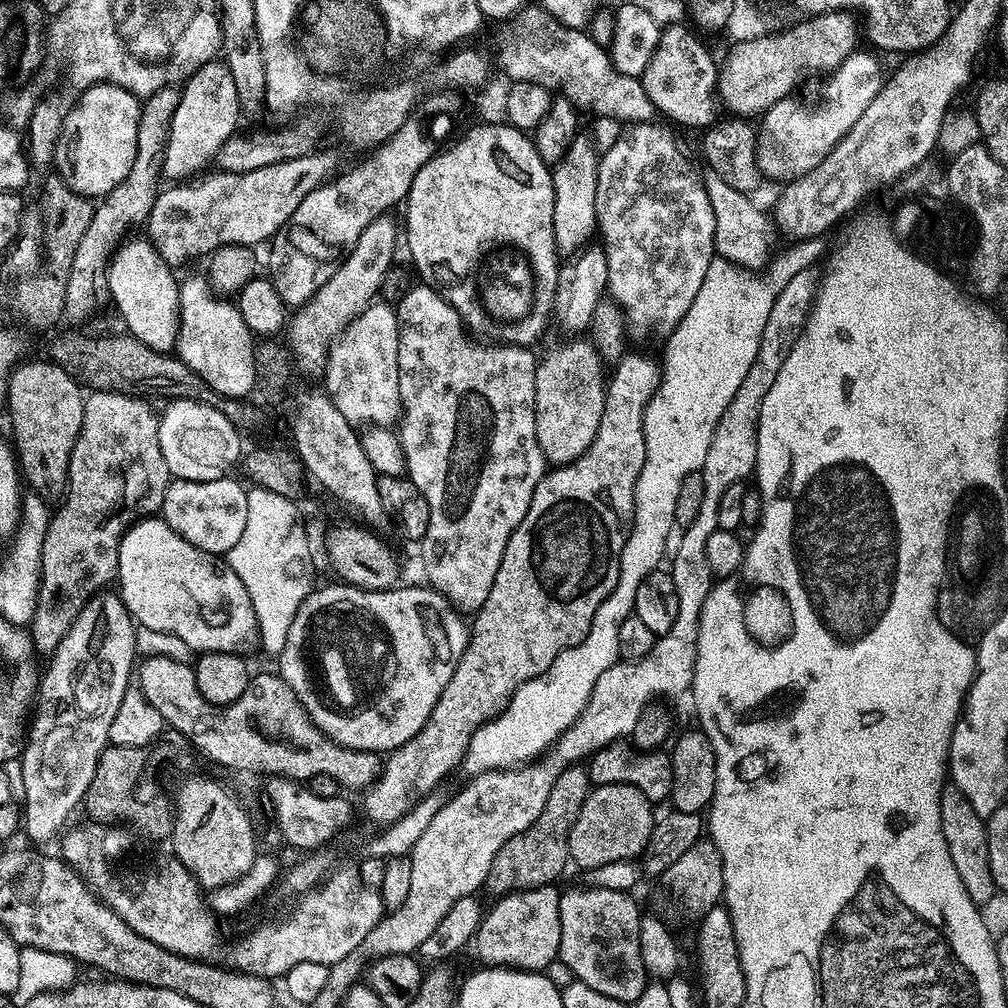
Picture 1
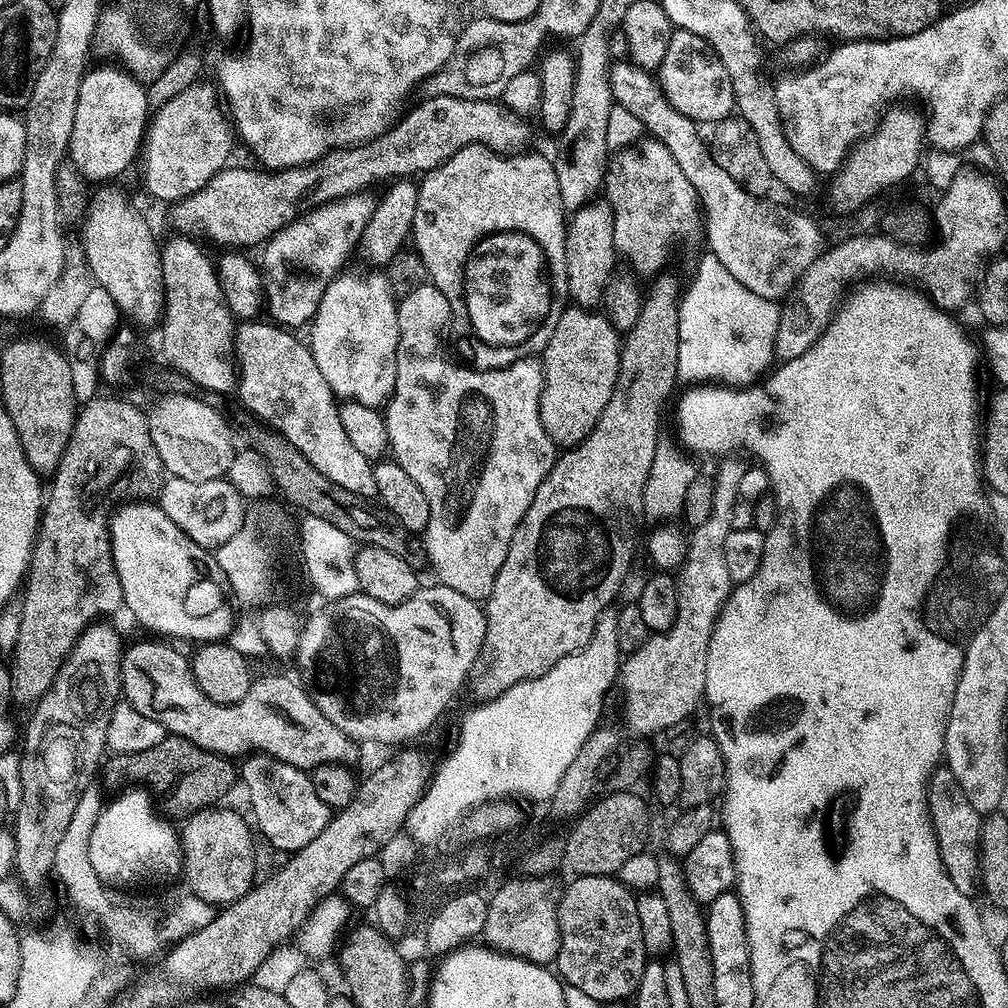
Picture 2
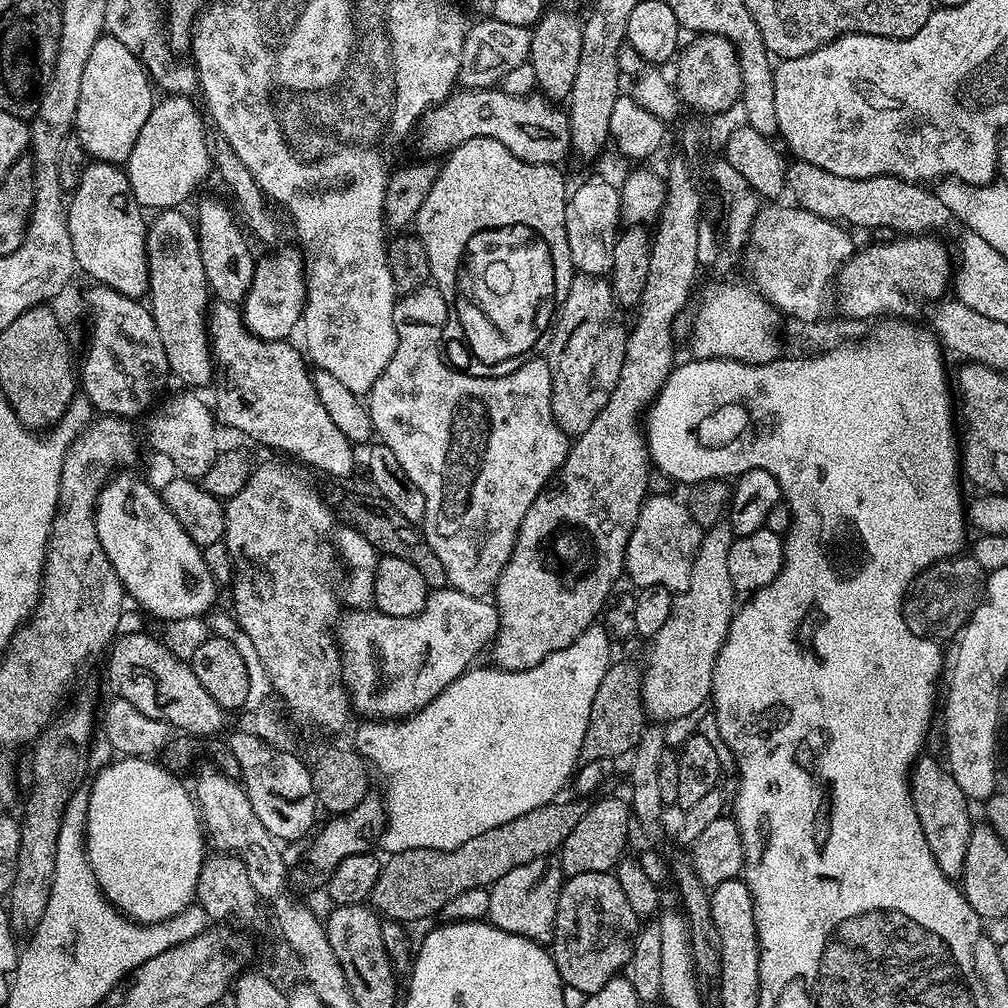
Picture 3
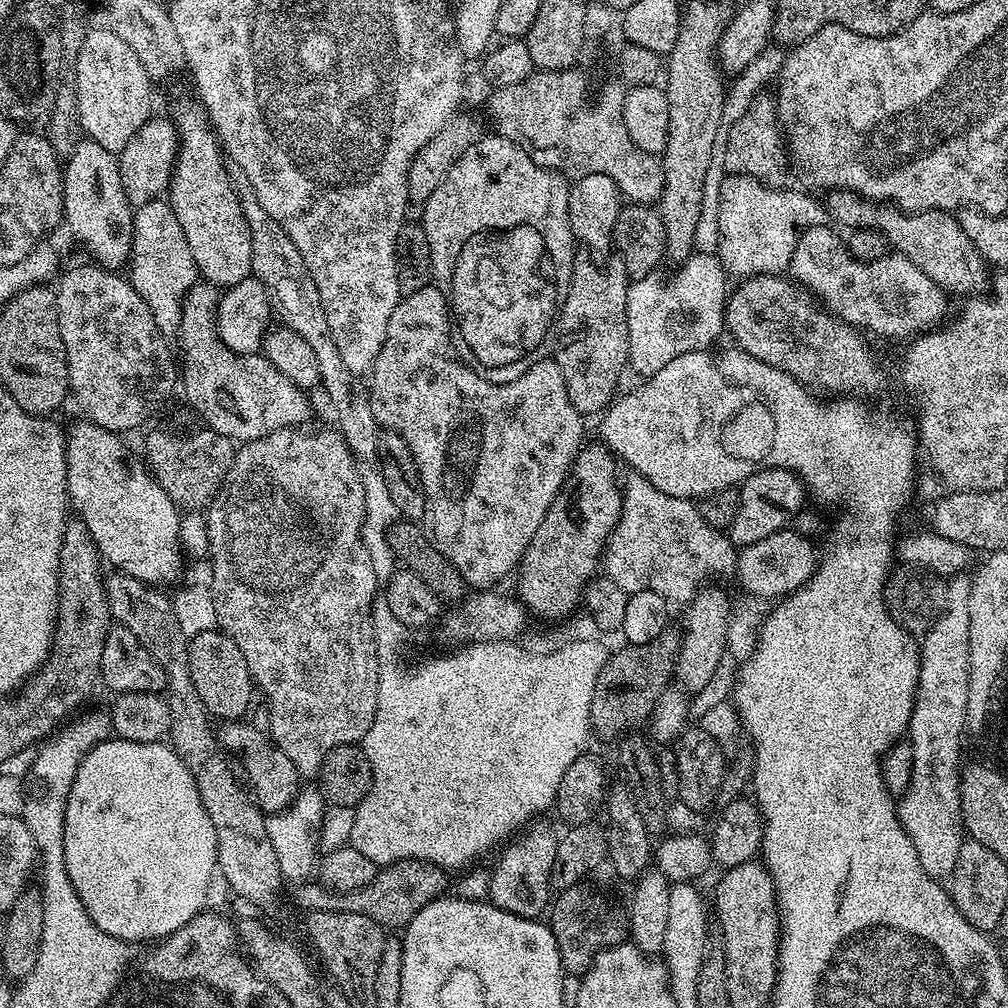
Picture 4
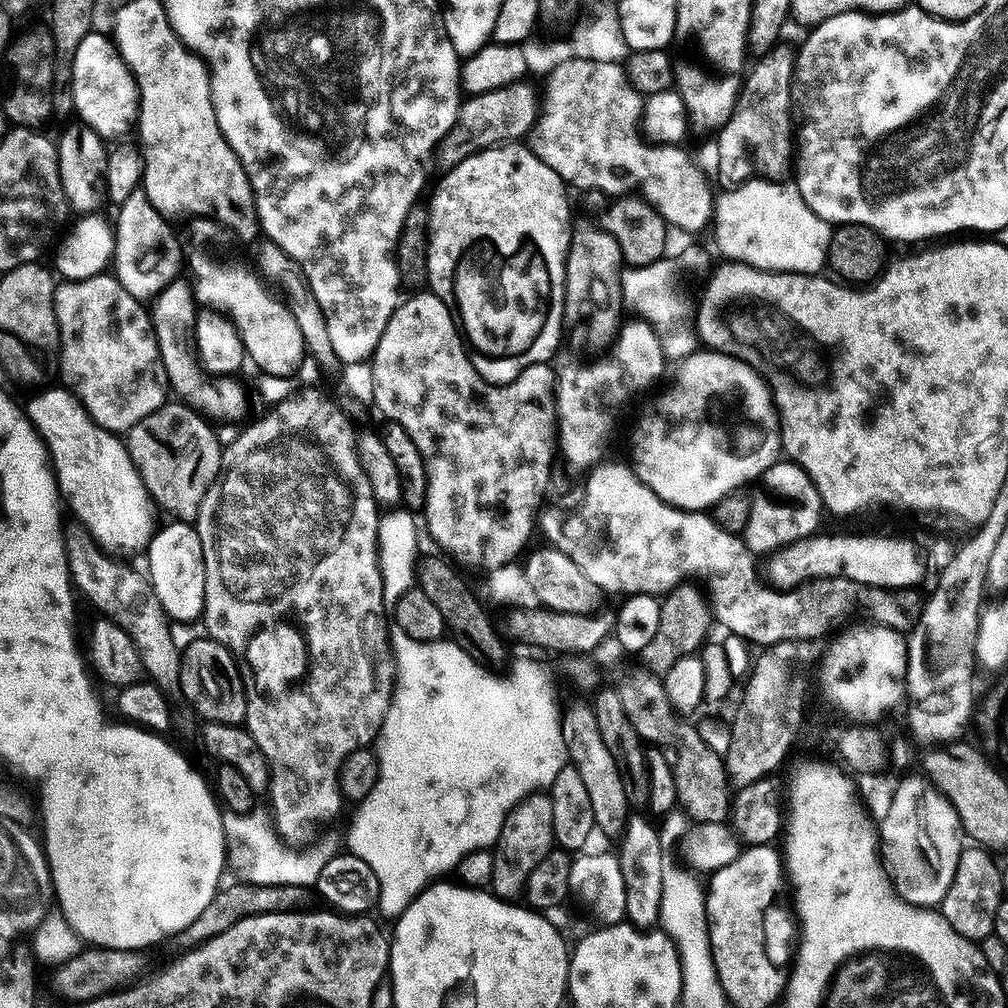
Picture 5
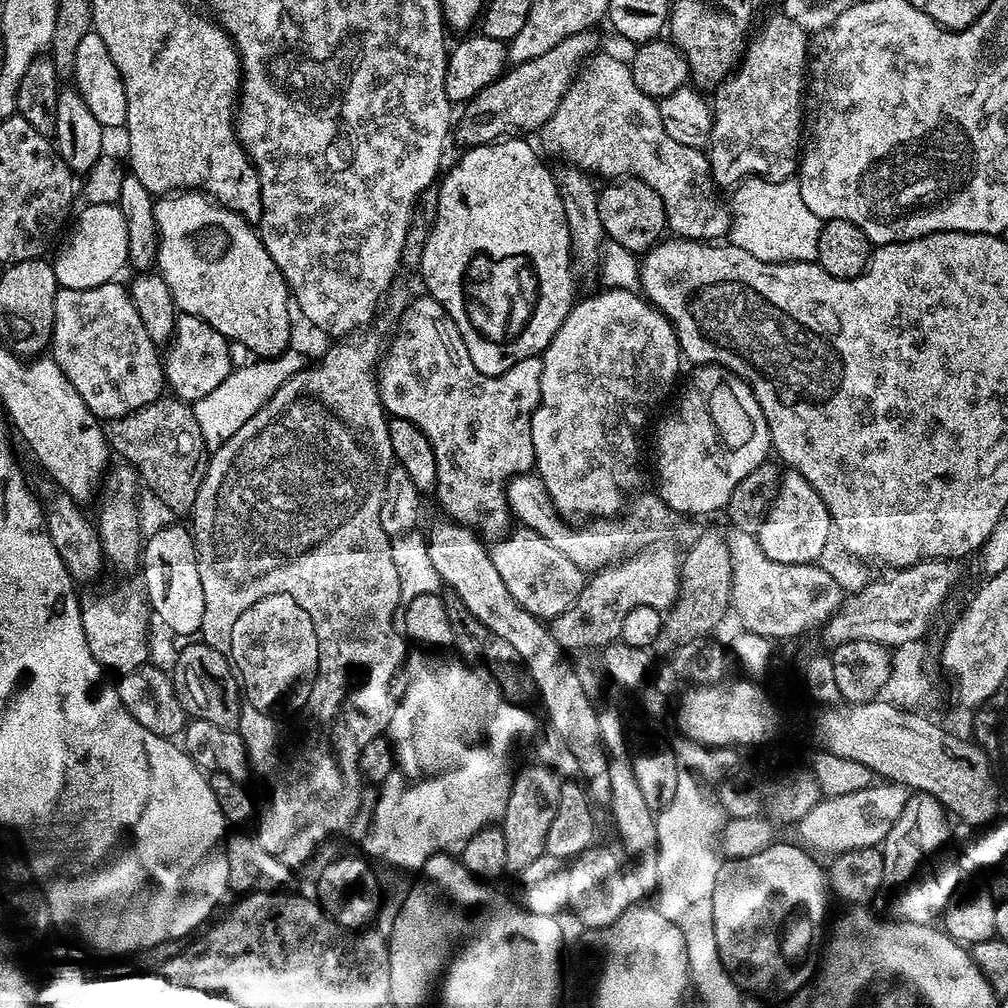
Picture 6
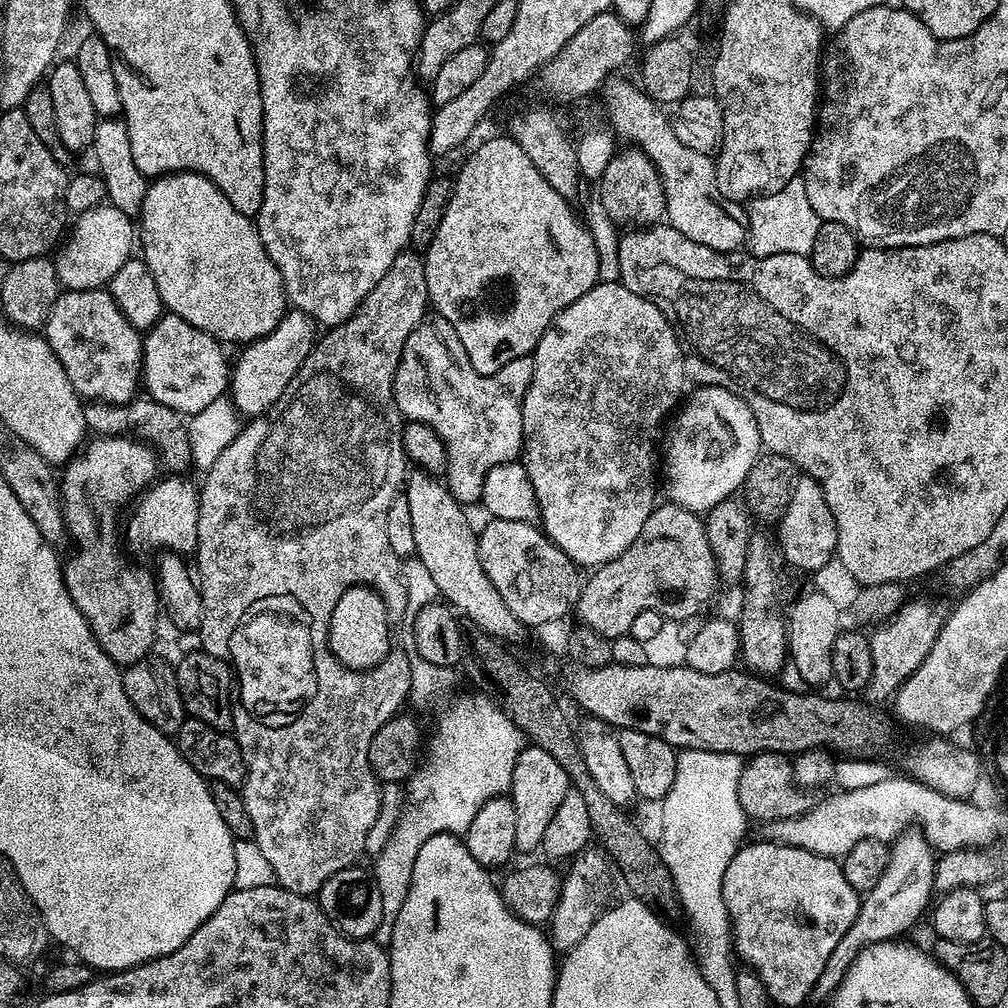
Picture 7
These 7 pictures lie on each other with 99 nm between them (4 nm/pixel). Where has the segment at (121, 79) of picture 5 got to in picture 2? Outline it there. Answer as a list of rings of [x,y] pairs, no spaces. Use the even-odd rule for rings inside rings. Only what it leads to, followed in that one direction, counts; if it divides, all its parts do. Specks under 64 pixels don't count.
[[[96,68],[85,71],[82,82],[80,83],[80,89],[78,90],[78,110],[74,110],[74,130],[70,130],[70,142],[68,143],[67,159],[70,161],[73,168],[80,173],[81,177],[85,181],[91,182],[91,180],[100,180],[96,182],[112,182],[115,176],[120,176],[132,163],[136,160],[136,155],[141,155],[142,145],[146,140],[146,129],[150,123],[150,109],[148,107],[148,94],[145,85],[141,81],[137,80],[135,76],[116,68]]]

